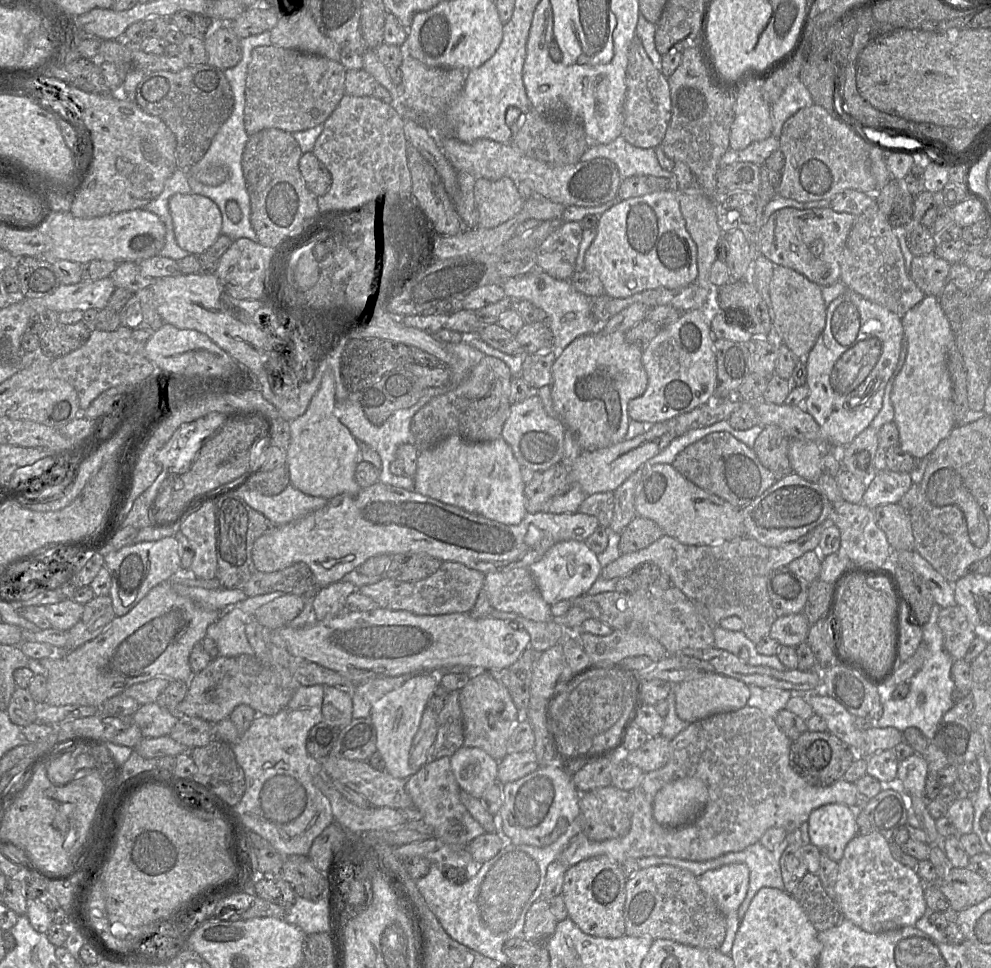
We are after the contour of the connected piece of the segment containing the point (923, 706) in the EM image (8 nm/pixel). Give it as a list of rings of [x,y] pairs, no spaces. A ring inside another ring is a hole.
[[[934,602],[926,624],[923,625],[922,642],[927,646],[927,658],[922,667],[910,679],[909,692],[903,699],[891,698],[884,702],[882,716],[878,720],[871,720],[873,727],[894,727],[901,733],[909,727],[919,729],[925,737],[933,740],[938,723],[944,714],[953,706],[951,694],[955,684],[951,678],[953,660],[944,648],[942,631],[938,625],[938,616],[942,607]]]

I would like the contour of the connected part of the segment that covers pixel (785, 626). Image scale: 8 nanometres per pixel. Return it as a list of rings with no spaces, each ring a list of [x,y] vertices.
[[[804,613],[779,616],[770,630],[770,637],[780,645],[796,648],[807,641],[809,624]]]

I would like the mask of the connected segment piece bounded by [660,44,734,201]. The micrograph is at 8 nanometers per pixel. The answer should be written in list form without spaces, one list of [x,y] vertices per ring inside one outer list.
[[[696,44],[682,51],[681,64],[668,77],[668,82],[672,115],[660,147],[669,159],[680,161],[691,170],[701,193],[713,201],[720,197],[716,183],[719,161],[729,149],[734,120],[733,94],[725,93],[710,83]]]

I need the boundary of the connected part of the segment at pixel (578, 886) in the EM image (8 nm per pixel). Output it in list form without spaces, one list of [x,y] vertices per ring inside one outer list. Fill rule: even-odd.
[[[595,856],[566,869],[562,896],[568,917],[584,933],[601,938],[624,936],[624,903],[626,878],[620,865],[607,856]]]

